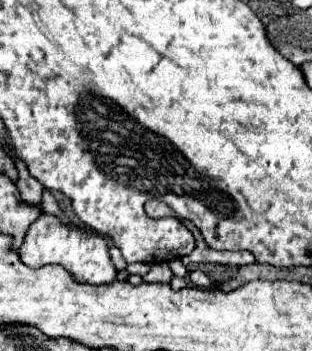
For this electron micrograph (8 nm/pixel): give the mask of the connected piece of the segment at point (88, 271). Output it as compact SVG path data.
M44 212L28 230L24 244L20 246L20 260L30 268L40 268L46 264L64 266L76 280L88 284L108 284L116 280L118 270L110 260L110 244L98 232L64 224L58 216Z

